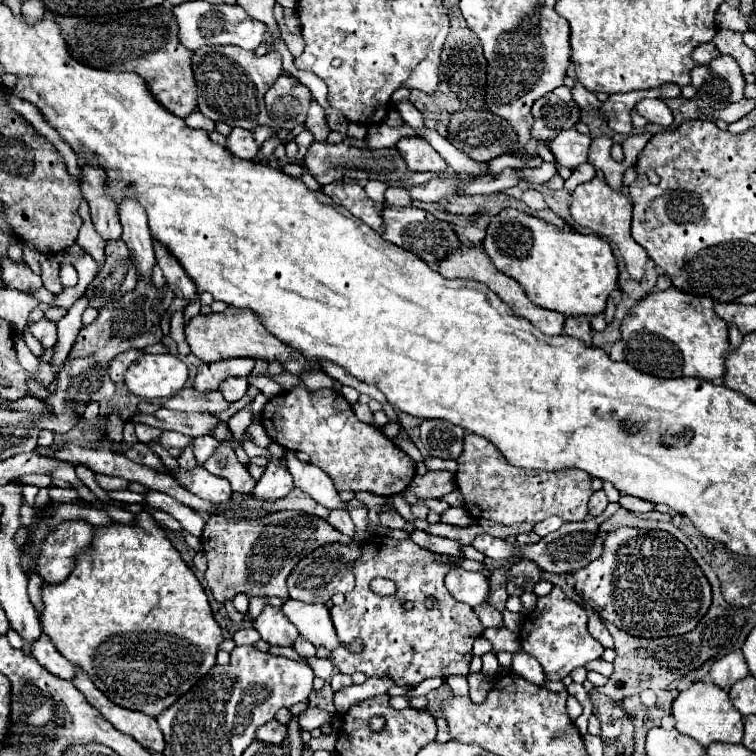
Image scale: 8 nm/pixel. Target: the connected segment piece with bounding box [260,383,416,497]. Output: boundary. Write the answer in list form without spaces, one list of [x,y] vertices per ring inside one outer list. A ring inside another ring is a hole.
[[[300,383],[294,389],[282,391],[280,395],[272,397],[264,405],[260,421],[272,441],[280,443],[284,449],[306,453],[310,457],[312,465],[320,467],[322,471],[326,471],[330,475],[330,479],[334,481],[334,487],[338,491],[370,491],[370,493],[376,493],[382,497],[390,497],[390,495],[398,495],[398,493],[406,491],[406,487],[410,485],[410,481],[416,473],[416,463],[400,447],[396,447],[386,435],[382,435],[380,429],[358,421],[350,403],[342,397],[340,391],[334,391],[334,389],[308,391],[304,387],[304,383]]]

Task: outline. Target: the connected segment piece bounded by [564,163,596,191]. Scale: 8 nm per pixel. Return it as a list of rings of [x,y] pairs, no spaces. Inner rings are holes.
[[[582,163],[582,165],[578,165],[578,167],[572,171],[572,177],[566,179],[564,189],[572,191],[572,189],[576,189],[580,183],[594,179],[594,175],[596,175],[596,167],[594,167],[592,163]]]

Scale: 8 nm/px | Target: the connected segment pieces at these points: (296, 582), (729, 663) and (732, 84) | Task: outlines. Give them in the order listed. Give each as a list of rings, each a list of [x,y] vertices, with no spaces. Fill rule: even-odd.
[[[324,545],[306,555],[288,575],[288,591],[292,599],[300,599],[306,603],[326,603],[332,595],[336,593],[348,593],[354,589],[354,573],[352,573],[352,563],[354,559],[360,557],[360,547],[358,545]]]
[[[732,651],[724,657],[720,657],[718,661],[712,663],[710,667],[710,677],[712,683],[716,683],[718,687],[732,687],[736,681],[748,677],[748,665],[744,661],[742,651]]]
[[[720,55],[708,65],[696,65],[690,75],[698,99],[708,107],[724,109],[728,103],[744,99],[746,81],[734,57]]]

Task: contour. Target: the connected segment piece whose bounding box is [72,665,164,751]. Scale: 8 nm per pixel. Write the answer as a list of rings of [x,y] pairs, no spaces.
[[[76,665],[76,681],[72,683],[90,701],[90,705],[94,705],[118,731],[128,733],[146,749],[154,749],[154,751],[164,749],[164,737],[154,717],[112,705],[112,701],[108,701],[108,697],[104,697],[104,693],[100,693],[100,689],[94,687],[92,679],[84,673],[84,669],[78,669],[78,665]]]

